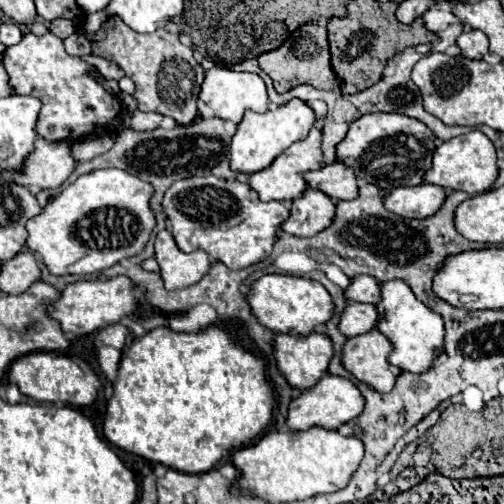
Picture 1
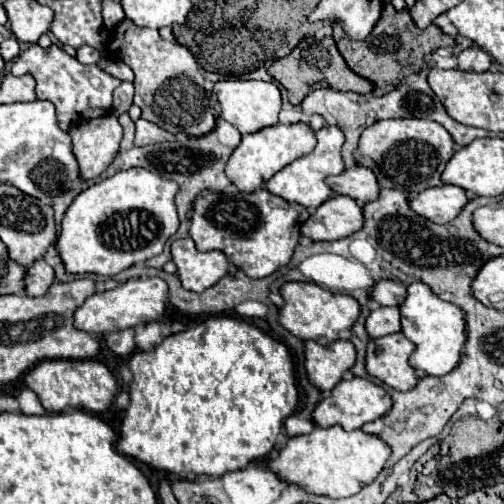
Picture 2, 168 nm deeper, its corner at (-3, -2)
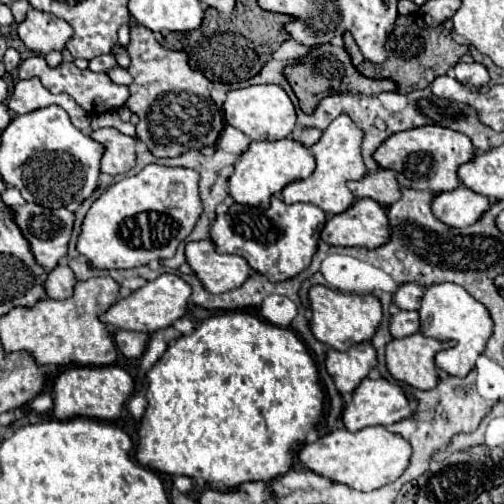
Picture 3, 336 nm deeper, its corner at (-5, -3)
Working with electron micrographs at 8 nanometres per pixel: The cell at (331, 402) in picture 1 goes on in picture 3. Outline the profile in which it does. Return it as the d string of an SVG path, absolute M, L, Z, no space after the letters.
M365 378L357 390L353 392L353 398L351 402L345 402L343 404L343 410L341 410L341 422L345 424L347 430L351 432L357 432L365 426L375 426L375 424L381 424L381 426L389 426L393 422L399 422L403 418L409 418L413 414L413 408L415 408L415 400L407 398L403 388L397 386L397 384L391 384L389 380L385 378Z

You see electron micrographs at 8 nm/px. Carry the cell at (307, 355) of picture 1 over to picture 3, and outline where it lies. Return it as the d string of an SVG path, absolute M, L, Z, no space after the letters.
M361 342L345 352L329 348L325 358L325 368L333 378L335 388L341 394L347 394L357 388L357 384L369 374L375 362L377 362L375 348L369 342Z

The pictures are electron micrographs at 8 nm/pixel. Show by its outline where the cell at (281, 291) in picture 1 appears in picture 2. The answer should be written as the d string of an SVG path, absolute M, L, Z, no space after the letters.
M285 283L281 287L281 295L285 299L285 307L279 311L279 323L297 335L303 341L315 341L319 345L327 345L339 339L341 331L351 331L355 321L359 319L361 305L351 295L327 291L315 283Z

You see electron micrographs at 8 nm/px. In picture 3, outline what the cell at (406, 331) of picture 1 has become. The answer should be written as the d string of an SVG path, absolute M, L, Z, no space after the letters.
M449 282L425 288L419 308L419 322L419 332L423 336L435 338L439 342L455 342L453 346L443 348L435 354L435 366L451 376L467 376L473 370L475 360L485 350L485 340L491 336L493 328L493 320L487 308L473 300L461 286Z

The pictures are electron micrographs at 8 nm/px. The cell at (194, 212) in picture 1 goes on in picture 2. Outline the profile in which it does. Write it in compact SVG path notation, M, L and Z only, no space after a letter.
M265 187L255 193L235 193L235 197L205 191L195 201L193 209L189 235L197 249L223 251L233 265L253 279L267 277L289 265L301 237L299 227L309 219L309 211L303 205L287 203L277 195L271 195Z

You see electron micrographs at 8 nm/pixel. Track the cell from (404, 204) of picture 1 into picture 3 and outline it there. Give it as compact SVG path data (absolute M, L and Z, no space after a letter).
M459 186L451 192L441 192L433 196L431 210L437 220L441 220L447 226L469 226L475 224L481 214L489 208L489 200L467 186Z

